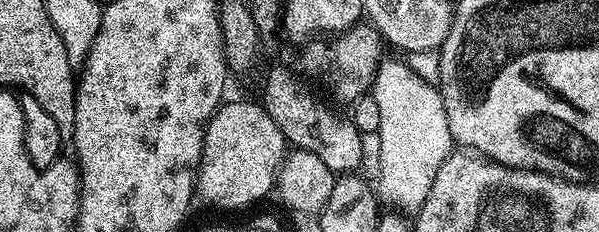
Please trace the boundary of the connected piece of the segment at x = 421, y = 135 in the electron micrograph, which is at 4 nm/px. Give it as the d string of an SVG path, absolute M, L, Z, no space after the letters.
M388 60L376 72L370 92L378 99L378 111L382 114L379 200L385 206L393 205L393 210L401 214L415 214L423 207L426 195L430 195L438 167L454 152L442 95L433 82L431 85L426 78L419 77L410 66Z

